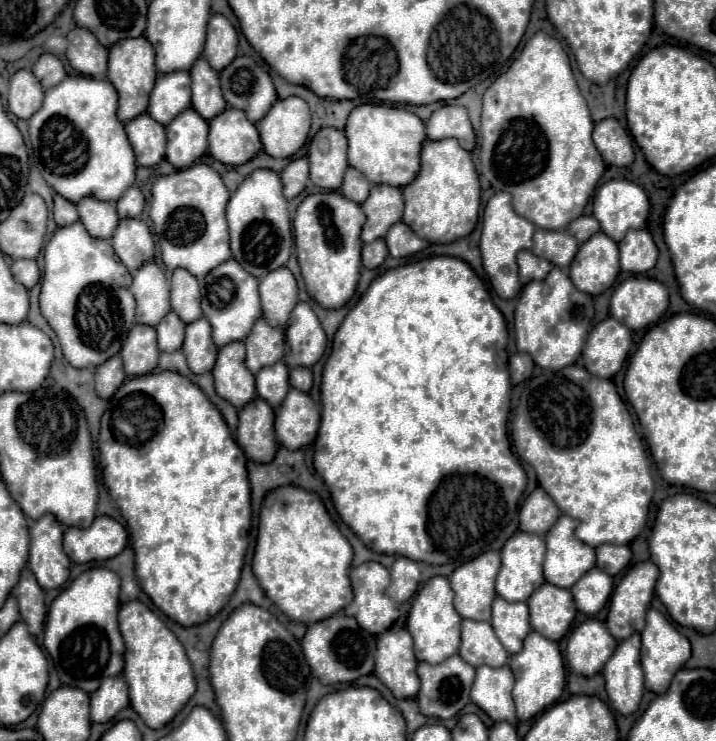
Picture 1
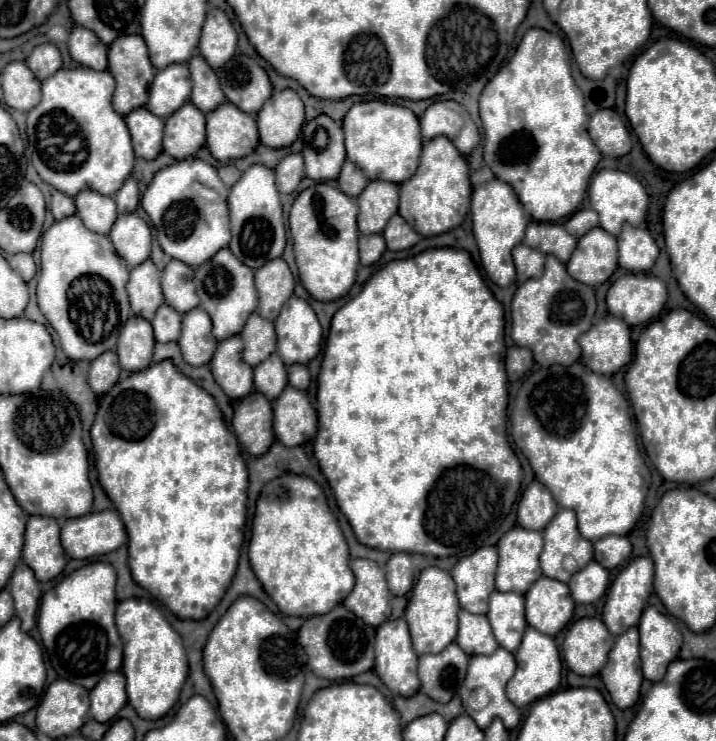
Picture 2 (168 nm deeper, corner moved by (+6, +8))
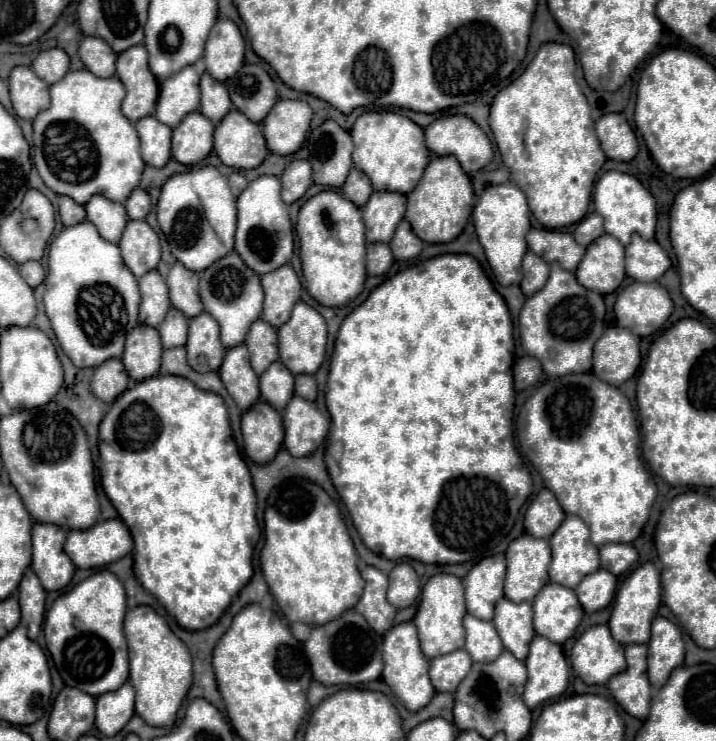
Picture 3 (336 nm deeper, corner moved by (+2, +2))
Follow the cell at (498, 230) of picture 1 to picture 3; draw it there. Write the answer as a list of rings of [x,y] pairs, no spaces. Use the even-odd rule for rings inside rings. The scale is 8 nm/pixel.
[[[513,183],[487,187],[473,209],[473,223],[495,279],[501,285],[517,285],[523,277],[521,261],[527,253],[525,235],[531,229],[531,215],[525,193]]]

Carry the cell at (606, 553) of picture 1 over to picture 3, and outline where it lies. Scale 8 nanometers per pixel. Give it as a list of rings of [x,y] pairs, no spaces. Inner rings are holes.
[[[611,543],[599,547],[601,555],[601,567],[611,571],[613,575],[625,573],[635,561],[637,561],[637,551],[633,545],[621,545],[621,543]]]

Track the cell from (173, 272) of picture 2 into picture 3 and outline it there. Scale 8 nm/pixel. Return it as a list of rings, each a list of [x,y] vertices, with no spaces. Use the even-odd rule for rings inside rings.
[[[175,263],[167,275],[169,297],[175,309],[181,309],[185,317],[195,317],[203,311],[203,303],[199,299],[199,277],[197,273],[185,269],[181,263]]]

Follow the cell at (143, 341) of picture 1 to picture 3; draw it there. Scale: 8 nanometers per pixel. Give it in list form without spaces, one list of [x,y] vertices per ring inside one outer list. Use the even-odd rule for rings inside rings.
[[[135,325],[127,337],[123,365],[131,379],[143,381],[145,377],[153,377],[161,365],[161,339],[155,327]]]

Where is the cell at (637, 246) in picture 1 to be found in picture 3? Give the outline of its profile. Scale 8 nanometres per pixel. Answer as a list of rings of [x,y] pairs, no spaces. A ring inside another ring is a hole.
[[[633,235],[625,247],[625,265],[627,275],[635,281],[657,281],[671,267],[671,259],[657,241],[645,241]]]

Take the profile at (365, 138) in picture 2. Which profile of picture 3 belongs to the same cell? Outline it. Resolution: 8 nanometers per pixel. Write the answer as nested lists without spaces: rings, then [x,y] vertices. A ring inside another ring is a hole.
[[[367,111],[355,121],[351,137],[355,143],[353,163],[371,179],[375,191],[397,191],[407,195],[415,189],[429,163],[429,149],[425,149],[425,133],[417,123],[393,111]]]

